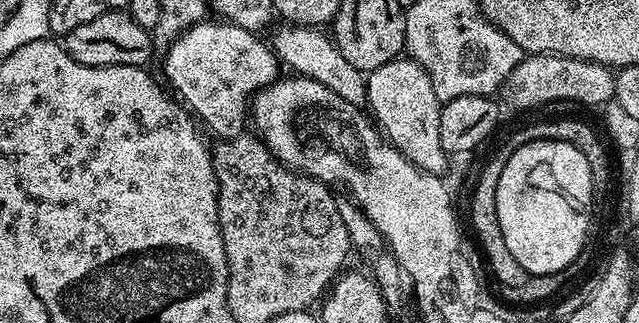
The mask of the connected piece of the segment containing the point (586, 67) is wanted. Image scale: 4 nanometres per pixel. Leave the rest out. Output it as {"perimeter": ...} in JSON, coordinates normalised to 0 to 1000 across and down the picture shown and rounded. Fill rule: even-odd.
{"perimeter":[[[826,167],[800,220],[784,272],[784,297],[809,337],[837,337],[872,313],[894,313],[941,331],[961,303],[961,223],[937,192],[884,180],[862,167]]]}

